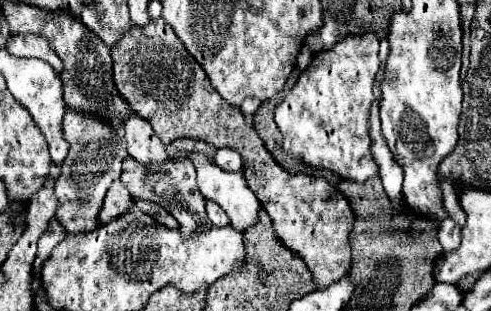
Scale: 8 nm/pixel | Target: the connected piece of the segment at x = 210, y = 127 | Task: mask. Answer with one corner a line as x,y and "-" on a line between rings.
158,19
144,27
132,25
126,35
118,39
118,49
112,49
112,61
114,87
132,111
152,125
164,145
178,137
192,137
214,147
232,147
242,155
248,187
270,215
278,239
306,261
318,289
328,287
350,271
350,231
356,217
348,199
324,177
290,173
278,165
256,129
248,129
242,111
218,95
202,67
184,51
166,23

